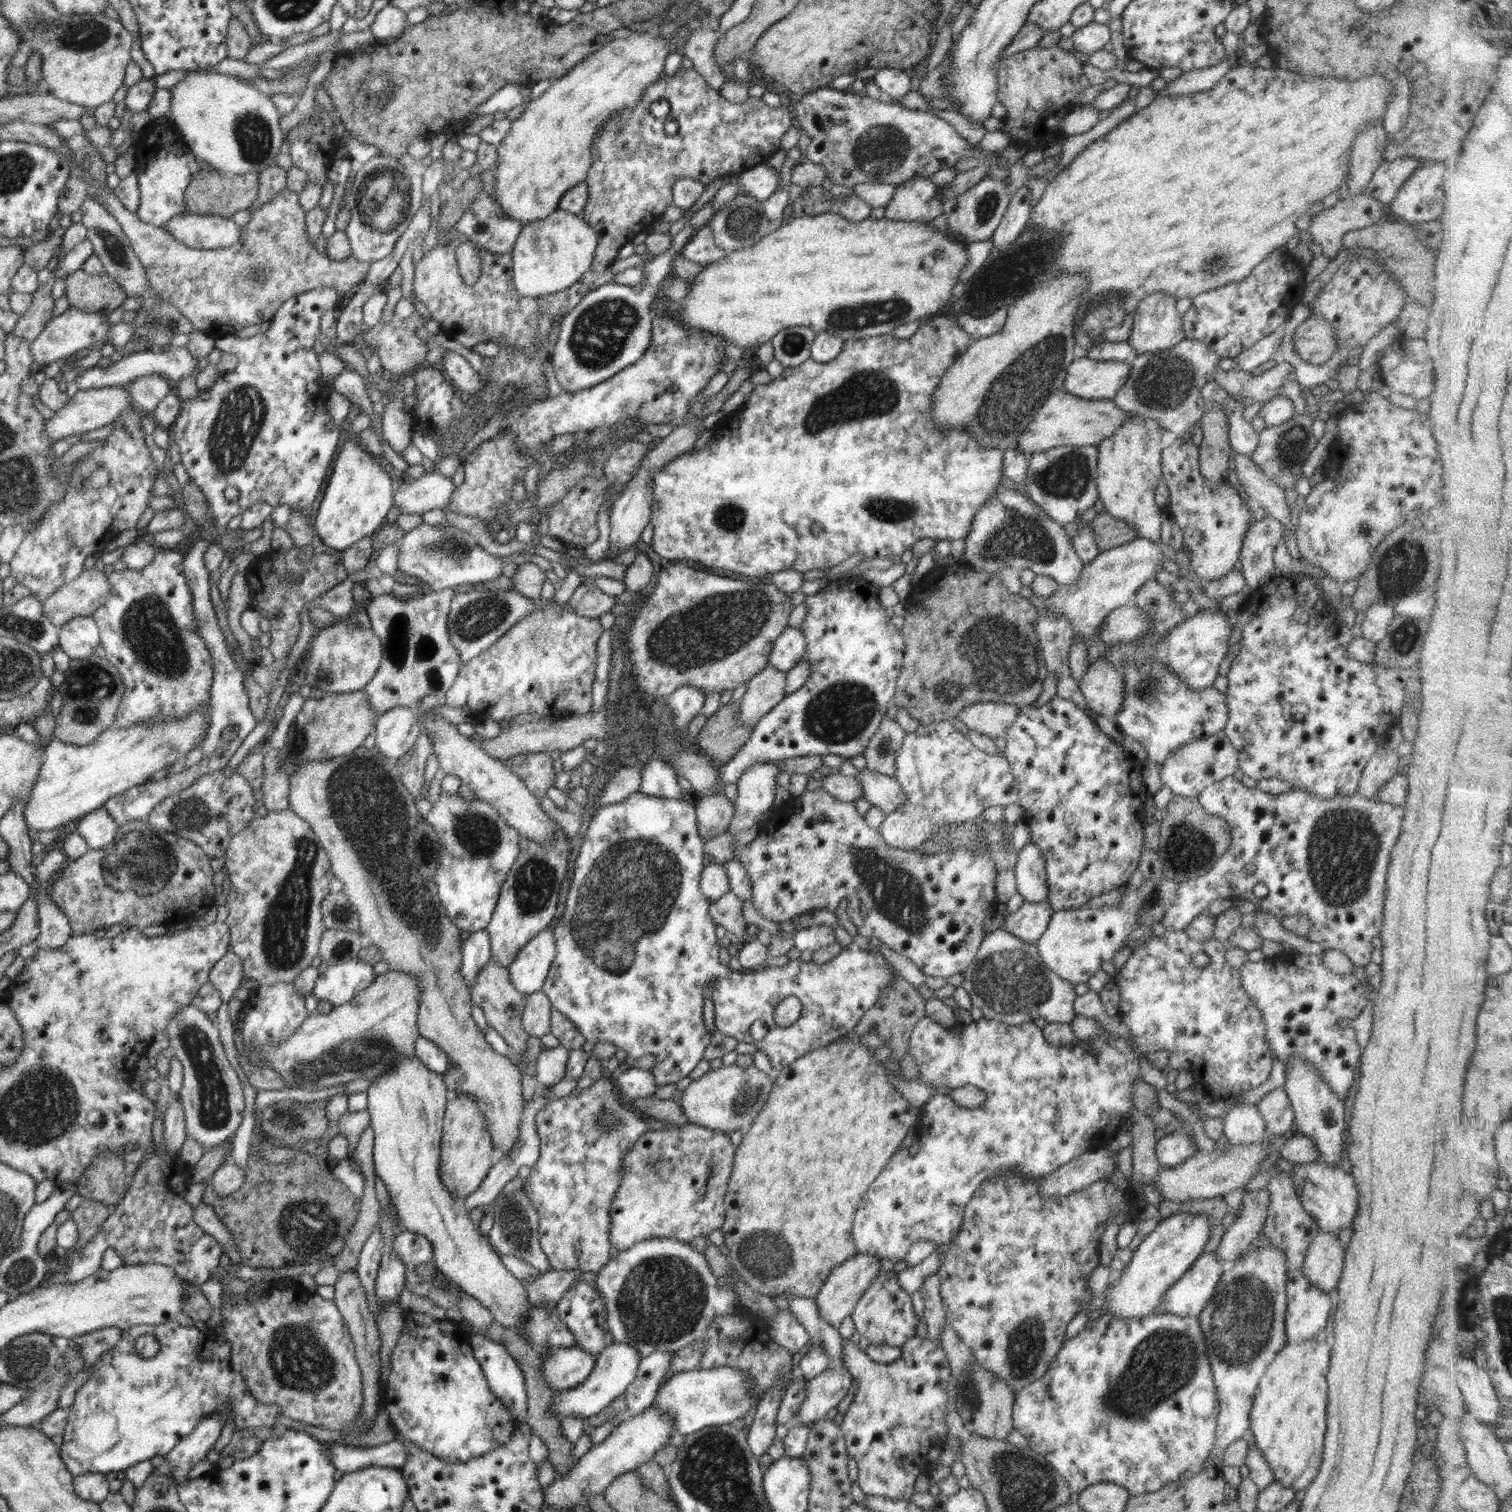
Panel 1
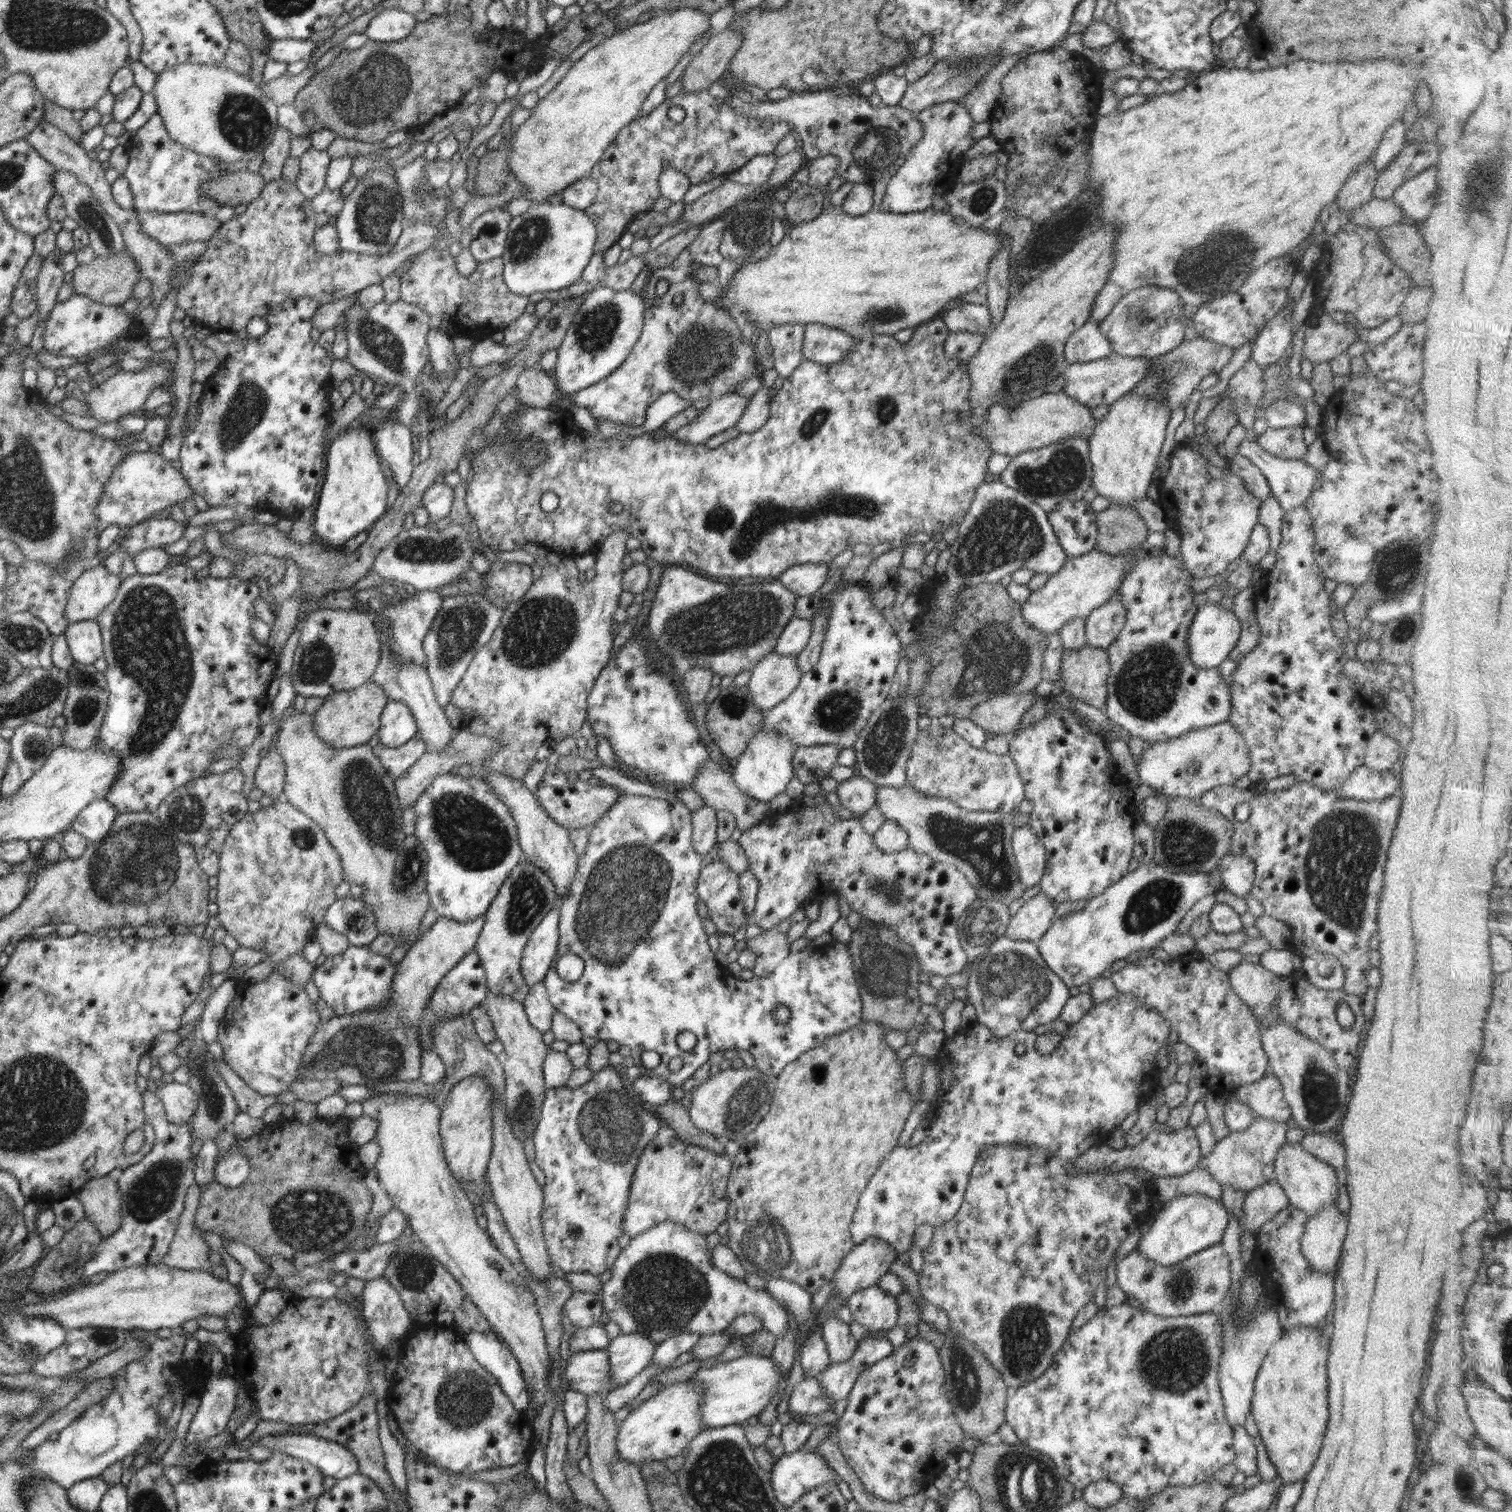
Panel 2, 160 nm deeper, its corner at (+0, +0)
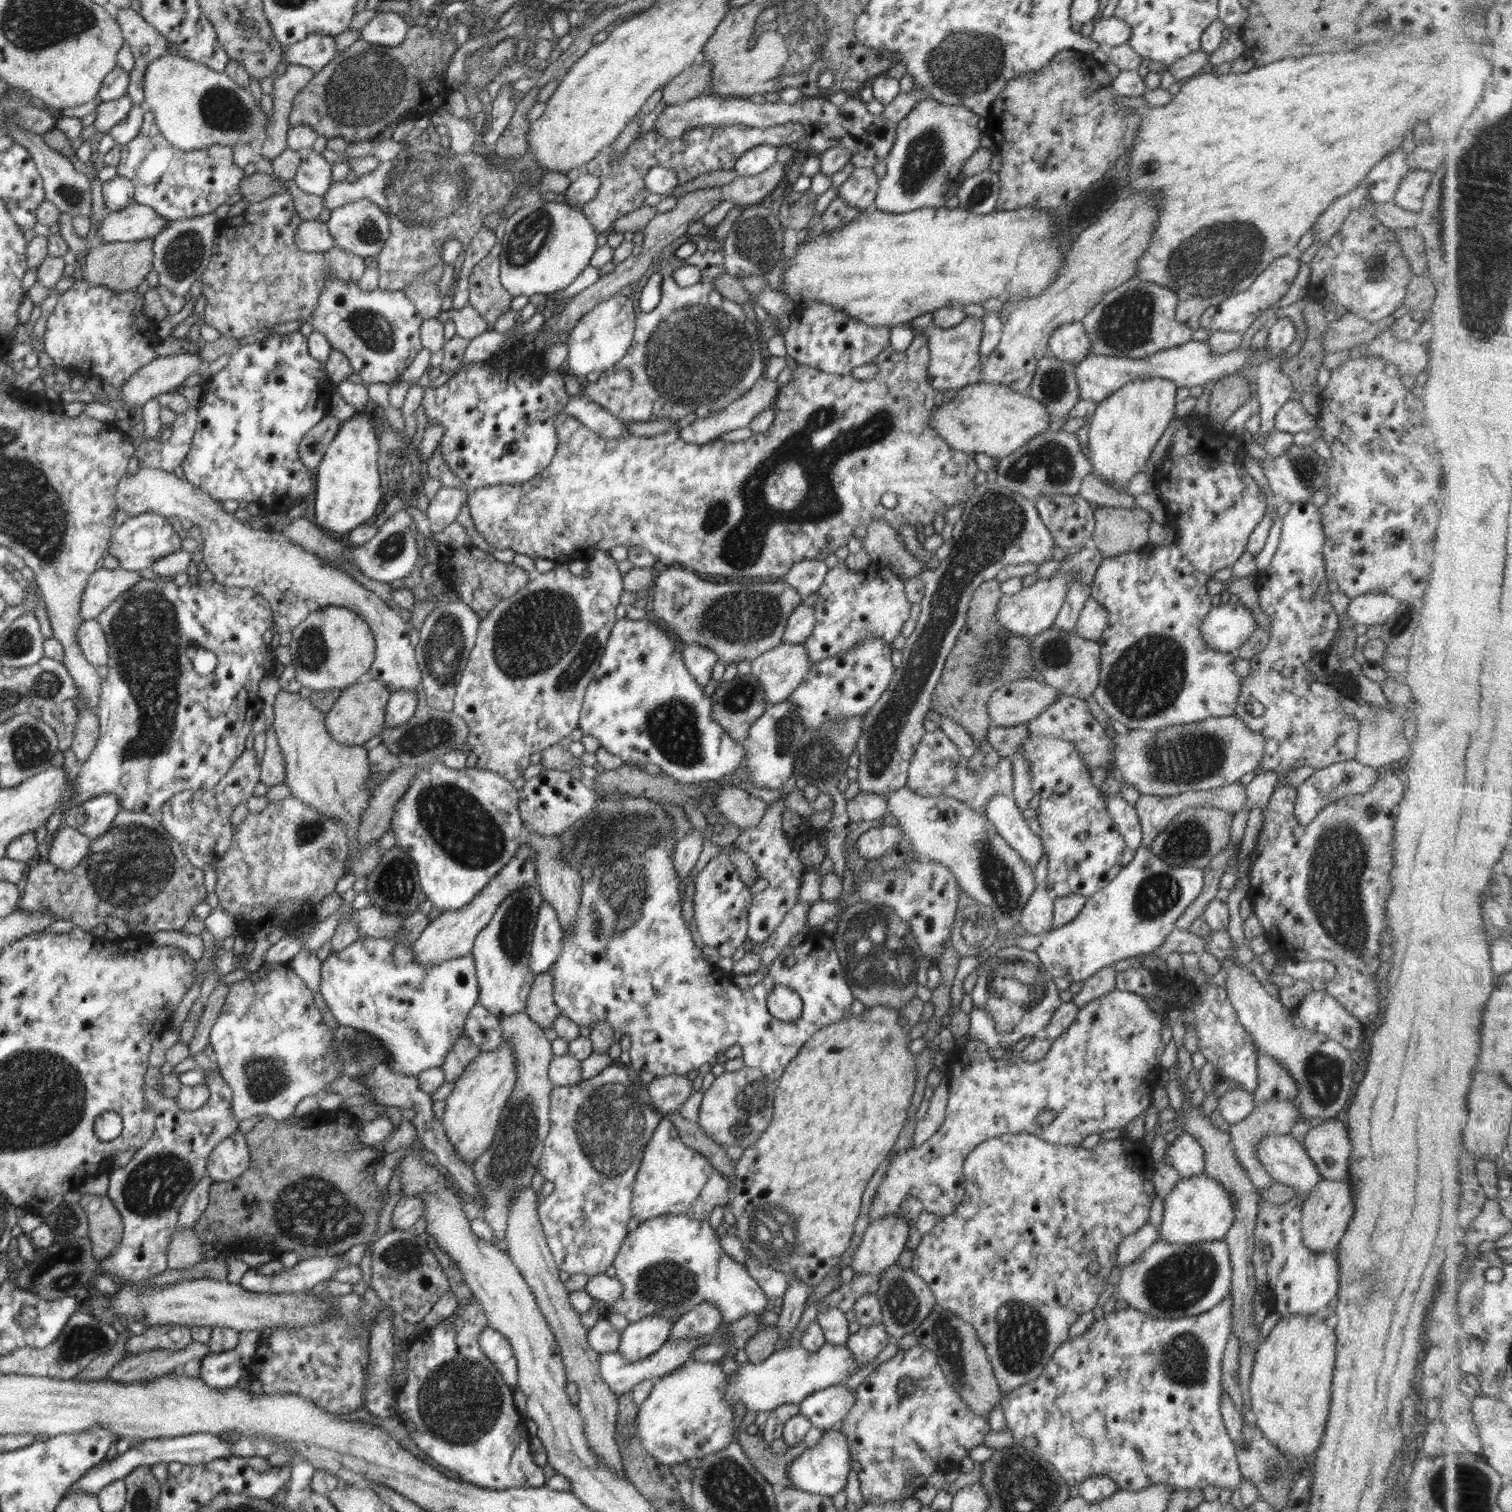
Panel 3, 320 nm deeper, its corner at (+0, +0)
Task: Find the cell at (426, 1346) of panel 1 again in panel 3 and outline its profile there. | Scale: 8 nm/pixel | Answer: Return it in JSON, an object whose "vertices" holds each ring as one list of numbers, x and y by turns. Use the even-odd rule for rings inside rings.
{"vertices":[[472,1299,471,1303,467,1305,458,1305,455,1308,455,1311,448,1317,442,1320,438,1325,422,1331,417,1338,410,1342,407,1350,408,1365,406,1367,406,1372,408,1377,406,1378,406,1385,398,1390,396,1394,397,1400,397,1416,401,1422,406,1426,406,1430,410,1435,410,1438,414,1440,414,1444,424,1452,428,1454,436,1464,444,1466,463,1478,466,1483,470,1483,484,1489,493,1489,493,1490,505,1490,512,1487,516,1488,540,1488,544,1486,544,1472,542,1471,543,1467,536,1465,532,1454,530,1453,530,1436,526,1433,526,1429,523,1426,523,1417,518,1410,515,1409,515,1404,513,1401,513,1391,506,1382,504,1382,504,1377,502,1373,488,1360,488,1357,482,1352,479,1343,479,1336,481,1335,482,1330,487,1327,488,1319,485,1315,485,1310,482,1308,482,1305,476,1300]]}

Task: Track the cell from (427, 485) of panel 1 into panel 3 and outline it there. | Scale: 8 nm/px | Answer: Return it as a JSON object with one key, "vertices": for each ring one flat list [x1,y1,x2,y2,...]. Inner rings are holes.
{"vertices":[[440,487,437,495,430,500,427,509,430,532,438,534,456,520,462,506,467,503,468,489]]}

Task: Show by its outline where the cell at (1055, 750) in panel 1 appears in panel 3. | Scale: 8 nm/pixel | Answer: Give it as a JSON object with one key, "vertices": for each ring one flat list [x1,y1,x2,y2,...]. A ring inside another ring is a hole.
{"vertices":[[1028,736,1020,745,1020,750,1029,762,1034,794,1040,796,1036,819,1041,826,1039,837,1048,853,1048,875,1043,886,1057,897,1079,894,1088,898,1108,886,1122,870,1122,852,1127,846,1117,824,1108,813,1106,796,1100,788,1092,785,1090,768,1085,765,1079,750,1070,741,1051,736]]}

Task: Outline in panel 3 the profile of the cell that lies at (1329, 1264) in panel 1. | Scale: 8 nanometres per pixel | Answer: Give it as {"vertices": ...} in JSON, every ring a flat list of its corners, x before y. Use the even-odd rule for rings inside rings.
{"vertices":[[1323,1179,1311,1190,1301,1208,1301,1237,1303,1243,1314,1252,1335,1252,1353,1217,1353,1198,1349,1180]]}

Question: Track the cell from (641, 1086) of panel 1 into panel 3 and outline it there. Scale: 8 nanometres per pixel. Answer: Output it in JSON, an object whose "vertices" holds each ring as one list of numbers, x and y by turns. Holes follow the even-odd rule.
{"vertices":[[678,1075,655,1077,648,1084,648,1096,660,1114,677,1111,695,1092,689,1078]]}

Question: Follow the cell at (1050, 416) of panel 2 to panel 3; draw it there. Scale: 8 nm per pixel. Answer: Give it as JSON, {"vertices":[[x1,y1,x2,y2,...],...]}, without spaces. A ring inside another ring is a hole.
{"vertices":[[984,381,961,387,954,399,931,412,929,425,960,452,982,452,1001,459,1023,447,1036,435,1042,436,1054,416,1028,394,1014,392,1004,385]]}

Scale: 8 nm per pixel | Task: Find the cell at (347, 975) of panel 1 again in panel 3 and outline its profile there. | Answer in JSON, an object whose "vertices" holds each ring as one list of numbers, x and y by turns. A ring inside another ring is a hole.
{"vertices":[[372,937,359,938,350,946,339,951,331,952,329,957,321,962,321,977,322,980,320,981,319,991,325,1003,328,1005,328,1009,334,1020,336,1020,337,1025,348,1026,352,1030,366,1033,370,1037,378,1039,380,1045,384,1047,385,1053,390,1057,389,1067,394,1070,394,1073,402,1075,418,1076,422,1073,422,1070,442,1066,444,1058,448,1055,448,1051,454,1047,456,1040,460,1038,460,1034,463,1034,468,1014,472,1011,472,1007,477,1003,479,997,475,962,471,954,425,967,415,961,413,950,410,946,401,942,396,943,394,939]]}

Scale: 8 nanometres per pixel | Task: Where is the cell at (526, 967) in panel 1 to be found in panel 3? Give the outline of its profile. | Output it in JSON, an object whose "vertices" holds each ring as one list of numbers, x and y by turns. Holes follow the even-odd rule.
{"vertices":[[543,901,531,940,531,958,529,967,535,975,550,971,561,953,564,932,560,926,556,911,550,903]]}

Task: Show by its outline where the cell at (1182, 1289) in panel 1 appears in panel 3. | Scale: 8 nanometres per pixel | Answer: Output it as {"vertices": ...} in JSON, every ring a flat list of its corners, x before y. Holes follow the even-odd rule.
{"vertices":[[1156,1239,1134,1262,1121,1269,1115,1295,1152,1318,1196,1316,1214,1308,1231,1291,1232,1267,1225,1240,1175,1245]]}

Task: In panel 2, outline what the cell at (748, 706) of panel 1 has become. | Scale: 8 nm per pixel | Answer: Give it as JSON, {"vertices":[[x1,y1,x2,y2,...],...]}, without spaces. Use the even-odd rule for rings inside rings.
{"vertices":[[774,651,761,658,751,671,747,687,757,709,764,714,798,687,801,674,796,659,797,656,781,655]]}

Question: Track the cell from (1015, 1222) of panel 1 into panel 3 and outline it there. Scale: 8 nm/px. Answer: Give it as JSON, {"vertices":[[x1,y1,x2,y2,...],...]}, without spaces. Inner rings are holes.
{"vertices":[[1001,1133,994,1138,983,1140,968,1154,963,1164,964,1198,950,1214,938,1217,932,1232,922,1235,920,1244,913,1253,911,1269,927,1282,938,1307,951,1310,977,1332,1003,1395,1041,1375,1044,1367,1055,1354,1055,1350,1069,1339,1070,1327,1081,1314,1092,1311,1101,1293,1106,1289,1106,1284,1111,1282,1110,1273,1112,1266,1117,1262,1118,1245,1122,1239,1140,1230,1149,1222,1150,1206,1157,1196,1152,1181,1148,1180,1150,1178,1148,1158,1128,1154,1134,1150,1136,1146,1133,1144,1133,1139,1127,1136,1120,1136,1115,1140,1101,1139,1092,1149,1083,1148,1081,1145,1054,1146,1036,1135,1026,1133],[1094,1260,1098,1262,1100,1268,1097,1273,1091,1274,1088,1271,1088,1264]]}

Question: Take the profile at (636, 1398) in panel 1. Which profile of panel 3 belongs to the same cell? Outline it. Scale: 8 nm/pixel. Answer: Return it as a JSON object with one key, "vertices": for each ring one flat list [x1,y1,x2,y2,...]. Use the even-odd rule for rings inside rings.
{"vertices":[[704,1301,674,1322,671,1336,668,1339,683,1341,684,1339,699,1339,705,1336,712,1337,722,1322,723,1316,717,1306]]}

